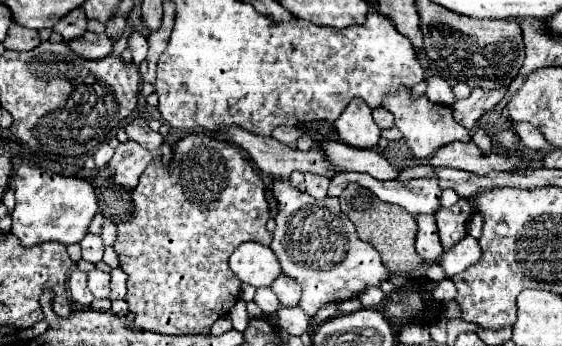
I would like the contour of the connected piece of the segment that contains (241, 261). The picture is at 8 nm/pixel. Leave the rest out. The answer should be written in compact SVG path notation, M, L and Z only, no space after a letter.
M243 242L229 258L233 274L255 288L271 286L271 282L281 274L277 256L269 246L257 242Z

